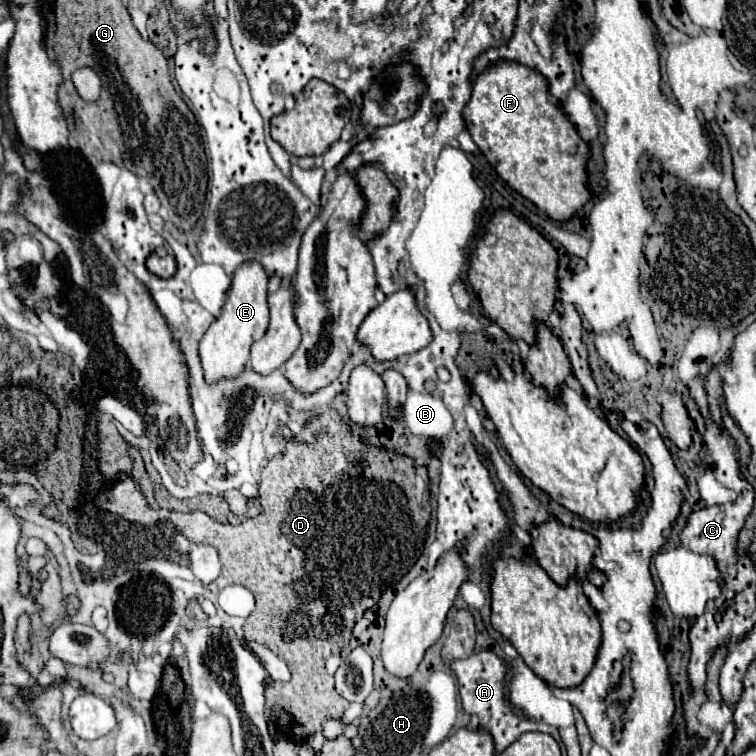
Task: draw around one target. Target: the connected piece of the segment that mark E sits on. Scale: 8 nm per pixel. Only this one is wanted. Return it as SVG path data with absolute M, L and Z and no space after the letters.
M247 260L235 270L223 312L209 326L199 344L199 356L203 362L207 382L217 382L223 376L237 376L239 370L249 362L251 344L265 334L269 324L267 286L269 286L269 274L257 260Z

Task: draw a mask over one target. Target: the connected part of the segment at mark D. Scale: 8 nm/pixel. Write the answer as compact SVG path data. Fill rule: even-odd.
M329 408L303 428L301 442L289 442L285 454L265 466L259 484L263 512L241 524L219 524L203 512L179 514L153 510L131 478L119 480L103 490L97 496L97 506L145 526L169 518L191 542L217 548L221 574L209 588L217 592L223 586L241 584L253 592L257 606L243 626L243 638L263 644L283 658L291 670L291 682L269 684L269 688L265 688L267 712L273 718L277 716L281 728L293 734L295 740L305 740L305 736L321 730L327 718L341 718L349 708L349 702L335 692L333 684L323 684L325 660L349 644L355 622L361 620L363 614L379 602L381 594L391 584L399 582L423 554L431 520L429 500L431 490L425 466L415 466L413 458L387 450L385 446L363 442L361 436L351 432L339 412Z

